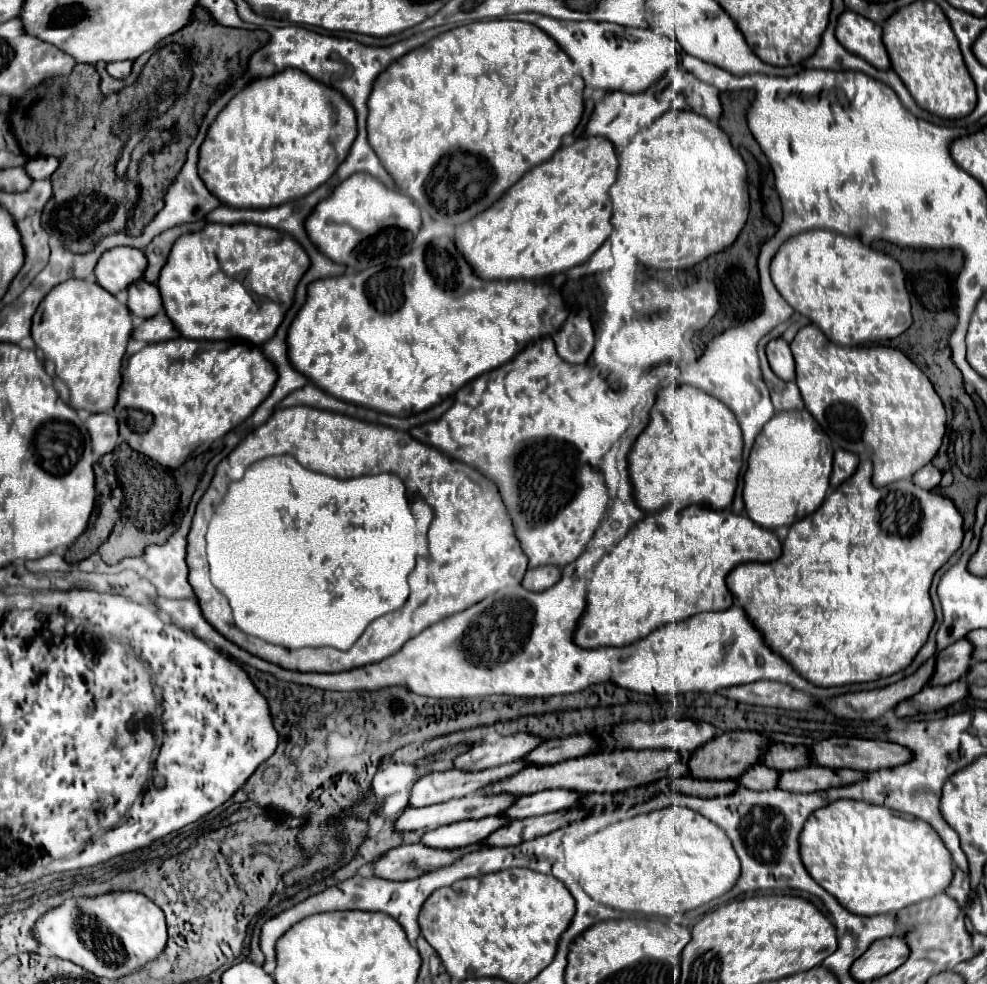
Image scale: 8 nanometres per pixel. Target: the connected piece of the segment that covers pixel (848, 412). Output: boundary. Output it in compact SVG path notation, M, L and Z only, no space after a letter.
M814 324L798 330L790 342L790 350L796 360L796 384L804 408L814 416L836 448L866 454L872 460L874 486L886 486L902 478L908 480L934 458L946 430L946 412L930 380L900 350L890 346L840 346L830 342Z

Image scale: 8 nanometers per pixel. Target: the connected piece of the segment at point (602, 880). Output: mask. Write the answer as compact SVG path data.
M668 806L606 826L582 840L566 860L584 892L614 910L676 916L726 894L740 874L730 838L720 826L682 806Z

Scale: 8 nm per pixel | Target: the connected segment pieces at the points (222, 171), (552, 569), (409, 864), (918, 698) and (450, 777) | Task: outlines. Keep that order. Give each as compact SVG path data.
M288 68L242 88L210 124L198 154L198 174L210 194L232 208L270 208L324 184L356 138L354 108L338 90Z
M538 566L534 570L526 570L522 586L526 590L540 592L540 590L546 590L546 588L554 586L560 580L560 574L562 572L560 572L558 566Z
M480 842L462 850L434 850L422 844L402 844L376 858L372 874L384 880L410 880L436 870L438 866L454 862L454 858L460 858L462 854L466 854L466 850L478 848L482 848Z
M956 680L946 686L926 686L912 698L906 698L900 704L896 704L894 714L904 718L904 716L920 714L920 712L934 712L934 710L940 710L952 702L962 700L964 696L966 696L964 680Z
M516 760L506 766L498 766L494 770L482 770L482 772L462 772L462 770L430 772L414 782L408 804L430 806L430 804L452 800L452 798L462 798L488 786L488 782L508 778L510 774L516 774L526 766L528 764L524 760Z

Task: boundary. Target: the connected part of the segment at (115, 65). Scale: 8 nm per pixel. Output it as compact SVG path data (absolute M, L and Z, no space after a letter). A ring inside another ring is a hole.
M130 60L110 62L110 64L106 64L106 70L108 70L108 74L114 76L114 78L126 78L126 76L130 74L130 70L132 70L132 62L130 62Z

